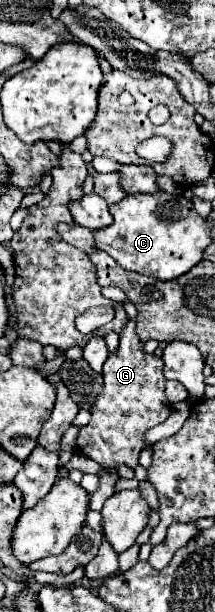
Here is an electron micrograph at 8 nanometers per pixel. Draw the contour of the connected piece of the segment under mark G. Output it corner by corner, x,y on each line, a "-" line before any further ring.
127,323
121,331
119,351
109,355
103,365
103,391
91,407
91,421
81,427
77,435
77,449
89,459
97,461
101,467
111,473
101,475
101,487
91,495
91,509
101,511
103,503
115,493
115,481
119,479
113,469
119,465
137,467
137,459
141,449
145,447
143,435
147,429
163,423
171,405
165,397
165,377
163,377
163,361
155,355
147,355
143,351
143,343
135,333
135,323

